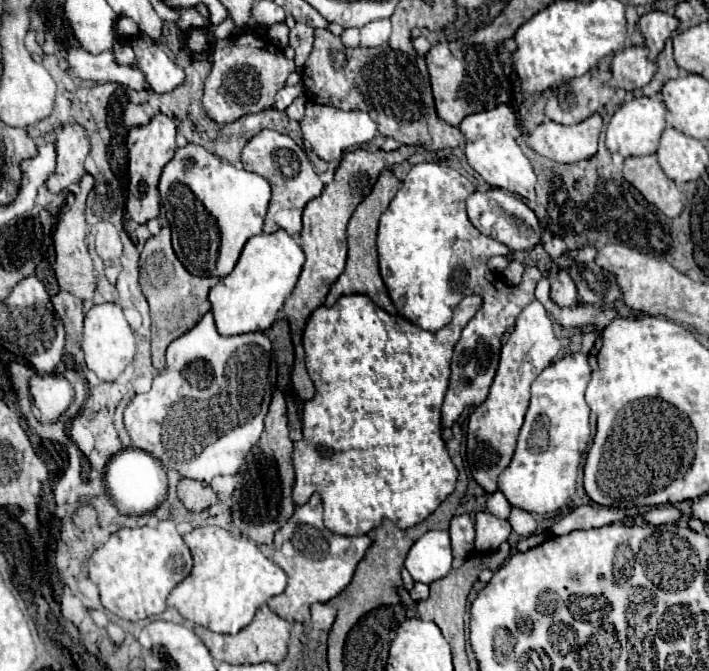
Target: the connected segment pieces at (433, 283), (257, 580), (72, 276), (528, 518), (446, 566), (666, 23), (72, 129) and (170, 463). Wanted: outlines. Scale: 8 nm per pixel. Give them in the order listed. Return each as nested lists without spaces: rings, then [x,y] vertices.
[[[416,164],[408,172],[408,176],[402,182],[402,188],[390,202],[388,210],[380,218],[380,226],[377,232],[377,252],[380,260],[380,274],[382,280],[388,288],[388,294],[398,310],[400,316],[406,320],[414,322],[416,326],[424,330],[440,330],[444,324],[452,320],[452,310],[458,306],[462,300],[462,294],[480,294],[482,296],[482,306],[476,312],[476,316],[464,326],[464,332],[454,346],[454,356],[452,356],[452,376],[450,376],[450,386],[442,404],[442,424],[452,426],[458,416],[462,414],[464,408],[468,406],[480,406],[490,390],[490,384],[494,380],[496,368],[498,368],[498,358],[500,358],[500,342],[506,330],[510,330],[522,312],[524,306],[528,306],[535,300],[535,287],[537,282],[543,277],[539,273],[538,267],[528,266],[525,268],[521,283],[517,286],[504,284],[494,272],[488,270],[486,262],[488,258],[496,254],[506,256],[506,246],[500,242],[484,236],[478,232],[466,214],[466,198],[474,192],[474,184],[464,178],[458,170],[452,170],[448,166],[438,166],[438,164]]]
[[[202,526],[184,534],[194,566],[192,572],[170,592],[168,604],[174,606],[190,622],[204,626],[220,634],[236,634],[248,626],[254,612],[266,604],[272,596],[278,596],[286,588],[284,570],[266,558],[256,542],[234,536],[218,526]]]
[[[76,198],[62,214],[54,232],[54,248],[56,248],[56,264],[54,264],[54,272],[56,272],[56,280],[60,284],[62,290],[82,298],[82,300],[90,300],[94,296],[96,290],[96,276],[94,276],[94,266],[88,254],[88,248],[84,244],[84,238],[88,234],[90,226],[84,220],[84,200]]]
[[[512,508],[510,516],[508,516],[508,522],[512,526],[512,530],[520,536],[530,536],[534,530],[536,530],[536,520],[530,512],[526,510],[520,510],[520,508]]]
[[[430,530],[420,536],[406,556],[406,568],[416,582],[430,584],[452,568],[450,536],[446,530]]]
[[[652,10],[648,14],[644,14],[638,20],[638,28],[646,38],[646,46],[650,50],[650,60],[656,60],[656,56],[664,50],[666,40],[672,36],[672,32],[678,28],[678,20],[666,12],[660,10]]]
[[[64,124],[58,130],[56,152],[58,152],[58,166],[54,176],[50,176],[46,182],[46,188],[52,194],[58,194],[66,190],[70,184],[80,182],[80,178],[86,174],[84,158],[90,152],[90,142],[86,138],[84,128],[80,124]]]
[[[212,312],[204,314],[202,320],[192,328],[188,330],[186,334],[182,334],[180,338],[176,338],[174,342],[170,342],[168,350],[166,350],[166,368],[154,378],[152,382],[152,388],[146,392],[146,394],[136,394],[134,400],[126,406],[124,410],[124,426],[130,434],[130,440],[132,440],[132,446],[136,448],[142,448],[150,454],[154,454],[166,468],[174,468],[178,470],[184,478],[192,478],[192,480],[198,480],[202,482],[204,486],[208,486],[212,482],[214,476],[224,476],[224,474],[236,474],[238,468],[244,464],[244,458],[246,454],[252,450],[252,446],[258,442],[260,434],[262,434],[262,422],[264,422],[264,416],[268,412],[268,404],[270,404],[270,398],[272,398],[272,392],[274,392],[274,376],[272,376],[272,344],[268,340],[268,336],[264,332],[248,332],[248,334],[236,334],[236,336],[222,336],[218,334],[216,330],[216,324],[214,324],[214,316]]]

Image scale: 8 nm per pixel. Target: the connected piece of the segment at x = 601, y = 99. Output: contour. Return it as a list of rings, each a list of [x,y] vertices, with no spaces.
[[[590,74],[560,84],[558,94],[548,98],[546,116],[558,124],[578,124],[608,104],[614,90],[598,84]]]

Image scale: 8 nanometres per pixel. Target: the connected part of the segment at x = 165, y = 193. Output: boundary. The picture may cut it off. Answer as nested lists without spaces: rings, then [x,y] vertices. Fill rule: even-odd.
[[[198,144],[178,148],[160,176],[160,200],[172,228],[172,246],[182,266],[196,276],[224,278],[232,272],[246,240],[262,234],[270,184],[266,178],[220,160]]]

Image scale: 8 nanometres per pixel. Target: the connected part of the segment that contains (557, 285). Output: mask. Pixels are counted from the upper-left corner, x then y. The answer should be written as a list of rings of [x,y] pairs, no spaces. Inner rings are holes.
[[[560,270],[558,276],[552,278],[552,290],[550,290],[552,300],[558,306],[574,306],[578,302],[578,294],[576,294],[576,284],[570,278],[570,274],[566,270]]]

